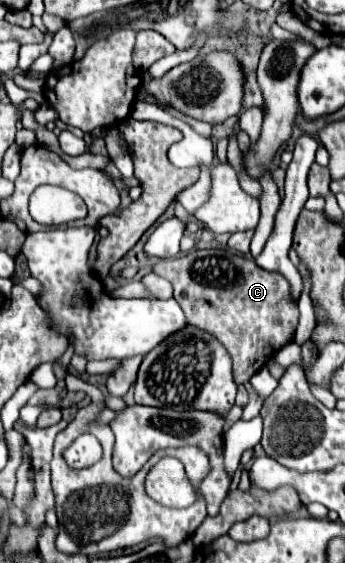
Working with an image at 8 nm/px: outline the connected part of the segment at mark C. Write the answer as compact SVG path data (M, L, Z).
M193 249L183 257L157 261L153 273L173 285L173 297L181 303L187 321L193 327L213 335L229 351L233 361L233 379L237 385L247 383L261 367L265 367L269 361L269 349L285 347L297 327L299 309L289 299L287 279L279 273L269 273L257 267L253 259L247 259L231 249Z

